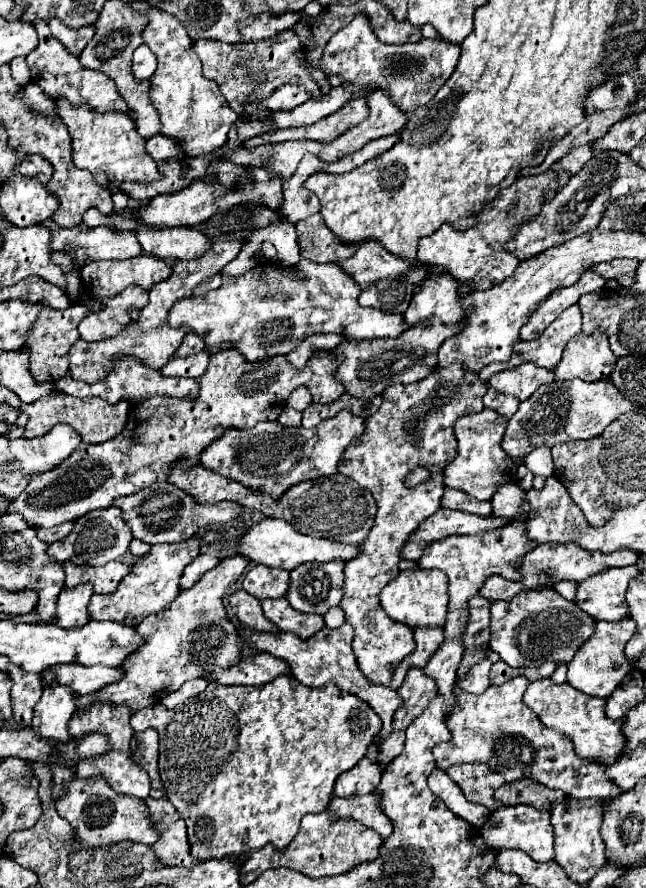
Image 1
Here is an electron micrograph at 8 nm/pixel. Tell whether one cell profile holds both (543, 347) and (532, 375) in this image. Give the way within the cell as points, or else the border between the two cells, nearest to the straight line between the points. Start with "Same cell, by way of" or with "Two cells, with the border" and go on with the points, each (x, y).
Two cells, with the border (487, 383), (494, 374), (510, 370), (510, 368), (516, 368), (516, 366), (521, 366), (523, 363), (532, 363), (546, 370), (553, 370)

